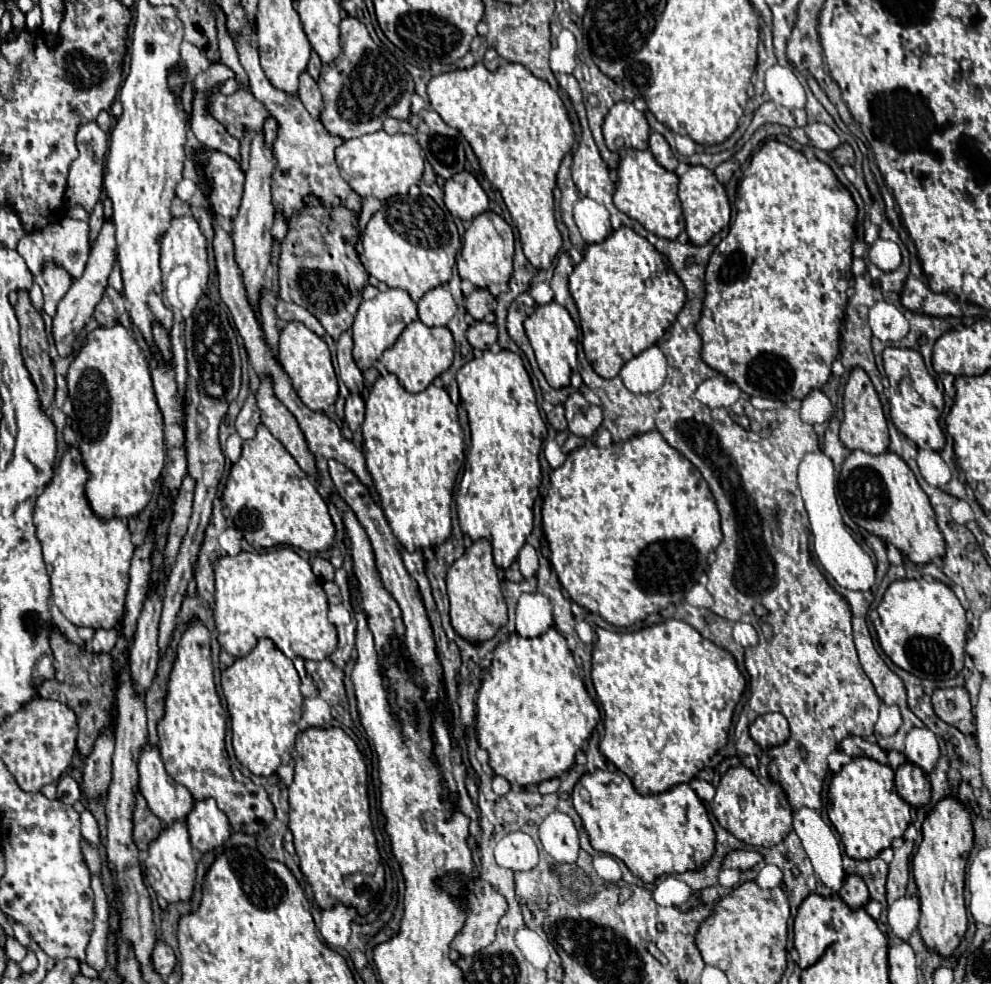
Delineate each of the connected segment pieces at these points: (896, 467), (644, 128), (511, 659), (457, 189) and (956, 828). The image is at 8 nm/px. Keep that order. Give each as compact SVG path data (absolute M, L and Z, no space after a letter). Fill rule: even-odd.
M851 451L841 467L837 487L847 513L859 527L893 543L919 565L943 557L945 541L935 523L933 507L913 471L897 453L885 451L881 455L869 455L865 451Z
M631 101L615 103L605 115L603 137L611 151L619 151L619 139L629 149L647 149L649 147L649 123L643 111L635 109Z
M549 629L547 633L539 635L539 637L521 637L517 633L511 633L507 637L507 641L499 643L499 647L493 651L493 661L489 665L489 671L481 683L481 689L479 689L479 697L477 697L477 733L479 733L479 745L485 747L489 751L489 765L493 767L495 775L503 775L511 785L519 785L519 787L529 787L529 785L537 785L545 779L551 779L551 777L559 777L561 773L569 771L571 765L575 763L575 753L581 749L583 741L589 739L593 727L597 725L599 721L599 709L597 705L593 703L593 699L589 697L581 677L579 677L579 667L573 659L573 653L569 651L567 643L565 643L565 637L557 631L557 629Z
M461 171L453 175L453 179L445 181L445 207L451 215L469 221L475 215L483 213L489 205L487 193L481 189L477 179L469 171Z
M945 795L927 813L921 825L923 841L913 857L913 875L917 881L921 919L919 933L925 945L939 955L951 955L967 931L965 909L965 867L973 849L973 821L969 809L955 797Z

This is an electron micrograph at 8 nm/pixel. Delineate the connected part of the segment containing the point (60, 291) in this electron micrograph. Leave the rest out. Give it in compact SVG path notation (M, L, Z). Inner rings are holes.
M45 265L45 269L41 271L41 275L35 277L35 281L39 283L43 297L45 297L45 305L43 311L49 317L55 317L55 309L57 303L61 301L61 297L67 293L67 289L71 287L71 277L67 275L67 271L53 267L53 265Z

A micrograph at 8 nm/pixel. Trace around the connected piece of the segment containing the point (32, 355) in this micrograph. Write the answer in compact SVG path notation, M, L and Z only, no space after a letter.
M19 291L15 313L21 325L21 355L37 387L41 409L47 411L55 397L55 373L53 373L53 363L49 357L49 343L47 343L43 319L31 305L27 291Z

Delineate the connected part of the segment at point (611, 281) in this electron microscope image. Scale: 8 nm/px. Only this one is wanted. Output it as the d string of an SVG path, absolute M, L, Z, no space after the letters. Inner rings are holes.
M621 227L605 241L587 247L583 261L575 265L569 277L569 291L579 309L583 334L581 343L585 349L585 357L589 359L595 373L605 379L617 377L617 373L629 359L657 343L665 329L671 327L685 303L685 287L681 279L677 279L673 267L669 267L669 259L665 259L665 255L661 255L645 237L637 235L631 227Z

